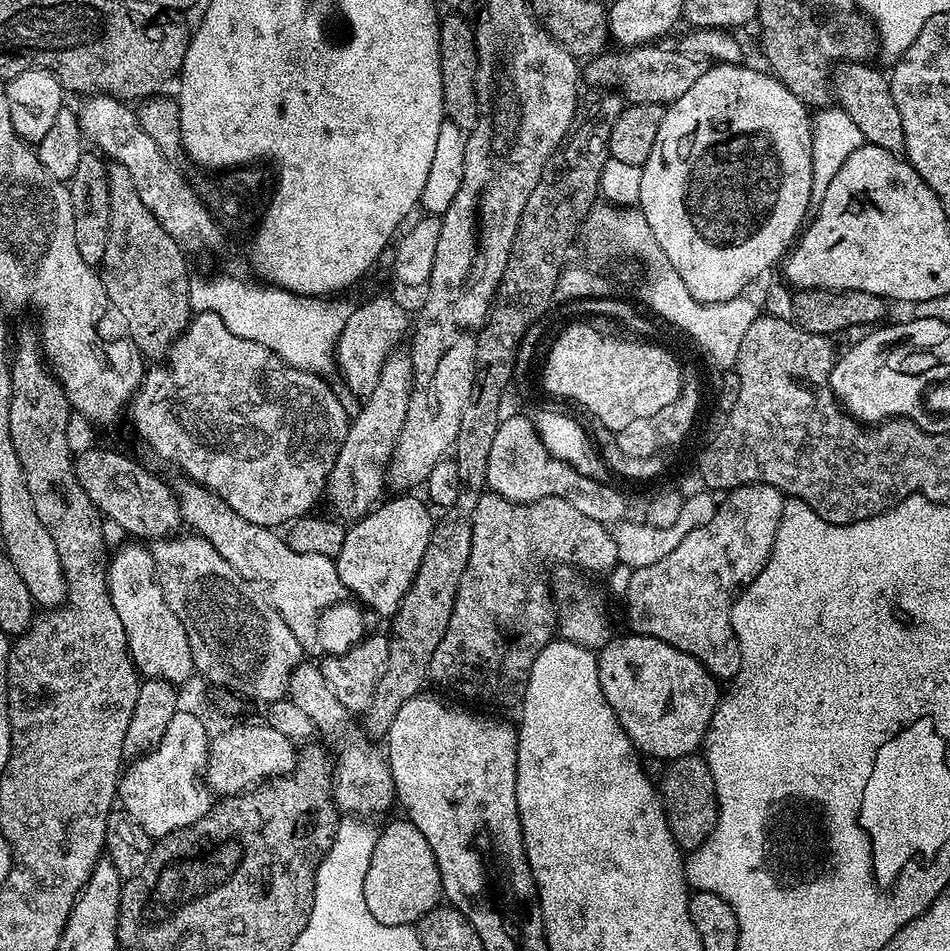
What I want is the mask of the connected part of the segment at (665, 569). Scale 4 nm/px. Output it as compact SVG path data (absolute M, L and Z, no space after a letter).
M743 484L740 488L731 489L727 493L725 500L721 499L716 506L714 518L710 518L710 522L706 522L706 526L698 526L698 530L690 530L690 534L686 534L686 538L682 538L682 542L678 542L678 546L674 546L674 550L670 550L670 554L666 554L666 558L662 558L658 562L652 563L650 566L642 566L635 569L631 573L632 576L628 580L628 589L624 592L624 604L628 607L628 624L633 633L637 636L649 636L650 638L658 638L662 642L666 642L670 646L674 646L678 650L690 654L694 658L698 658L698 662L702 662L702 666L706 666L706 670L716 677L717 681L730 682L738 674L738 670L742 666L742 658L744 655L740 652L740 647L736 641L736 635L732 629L732 603L737 596L748 587L750 582L754 582L754 578L758 578L758 574L766 566L766 562L772 553L774 546L774 538L778 534L778 522L782 518L782 510L784 509L785 495L779 492L774 486L769 484Z

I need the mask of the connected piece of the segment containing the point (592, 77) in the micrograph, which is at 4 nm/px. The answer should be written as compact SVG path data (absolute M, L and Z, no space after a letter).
M659 43L641 44L634 48L616 50L620 52L605 51L603 54L593 56L583 65L582 80L596 90L615 90L624 97L625 101L633 104L662 104L669 105L704 73L705 65L699 60L682 54L675 47L659 48Z

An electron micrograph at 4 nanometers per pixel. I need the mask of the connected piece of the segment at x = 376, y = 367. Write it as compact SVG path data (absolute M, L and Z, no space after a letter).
M378 296L374 300L368 300L361 308L353 307L350 318L346 318L346 326L342 326L342 332L336 343L334 364L338 372L340 368L340 376L344 379L345 386L354 395L365 398L371 394L378 383L383 364L399 345L396 343L403 338L404 331L406 336L409 328L410 316L408 320L407 310L388 296Z

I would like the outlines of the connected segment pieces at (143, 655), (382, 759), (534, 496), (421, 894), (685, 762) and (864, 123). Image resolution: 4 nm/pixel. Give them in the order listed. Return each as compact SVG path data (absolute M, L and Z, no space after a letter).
M131 542L125 548L120 548L111 553L108 562L108 593L110 602L114 602L114 610L118 612L118 618L122 620L122 626L126 630L126 642L128 653L132 656L132 662L136 665L137 672L148 678L157 680L169 680L177 686L183 684L194 675L192 666L192 651L190 642L186 638L186 630L182 630L182 622L174 618L174 610L166 606L166 598L162 594L162 586L156 577L156 563L151 551L140 542Z
M301 662L298 667L290 674L288 683L288 696L298 710L302 710L307 718L310 718L313 729L317 733L324 735L328 739L327 747L334 757L334 767L332 770L332 800L341 813L347 814L352 818L376 818L387 810L391 804L397 803L396 787L392 781L392 771L388 769L388 762L383 751L380 752L375 748L373 741L365 734L364 730L350 718L350 714L338 702L338 697L330 691L330 685L327 684L326 678L322 678L322 670L319 663Z
M519 414L509 420L501 420L494 434L494 446L490 446L487 487L497 496L515 504L529 504L542 498L566 498L570 506L582 510L586 518L615 526L626 517L624 493L619 487L611 488L608 482L584 477L574 466L560 461L543 445L533 421Z
M399 819L377 833L362 886L368 911L379 924L386 926L419 923L430 910L439 907L443 897L441 872L429 842L411 820Z
M693 754L671 761L664 769L662 783L664 815L668 828L672 831L676 845L685 853L691 854L716 829L718 802L714 790L714 774L710 774L710 766L704 761L703 755Z
M849 62L838 64L832 69L832 90L835 103L862 130L865 141L874 146L882 146L882 150L899 153L904 147L902 134L902 118L898 114L898 106L894 102L892 85L889 77L884 76L868 62Z

